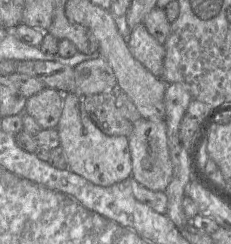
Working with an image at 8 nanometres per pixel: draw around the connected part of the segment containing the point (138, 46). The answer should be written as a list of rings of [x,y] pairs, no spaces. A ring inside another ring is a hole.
[[[143,23],[131,30],[126,41],[133,57],[155,77],[162,78],[165,47],[148,32]]]

